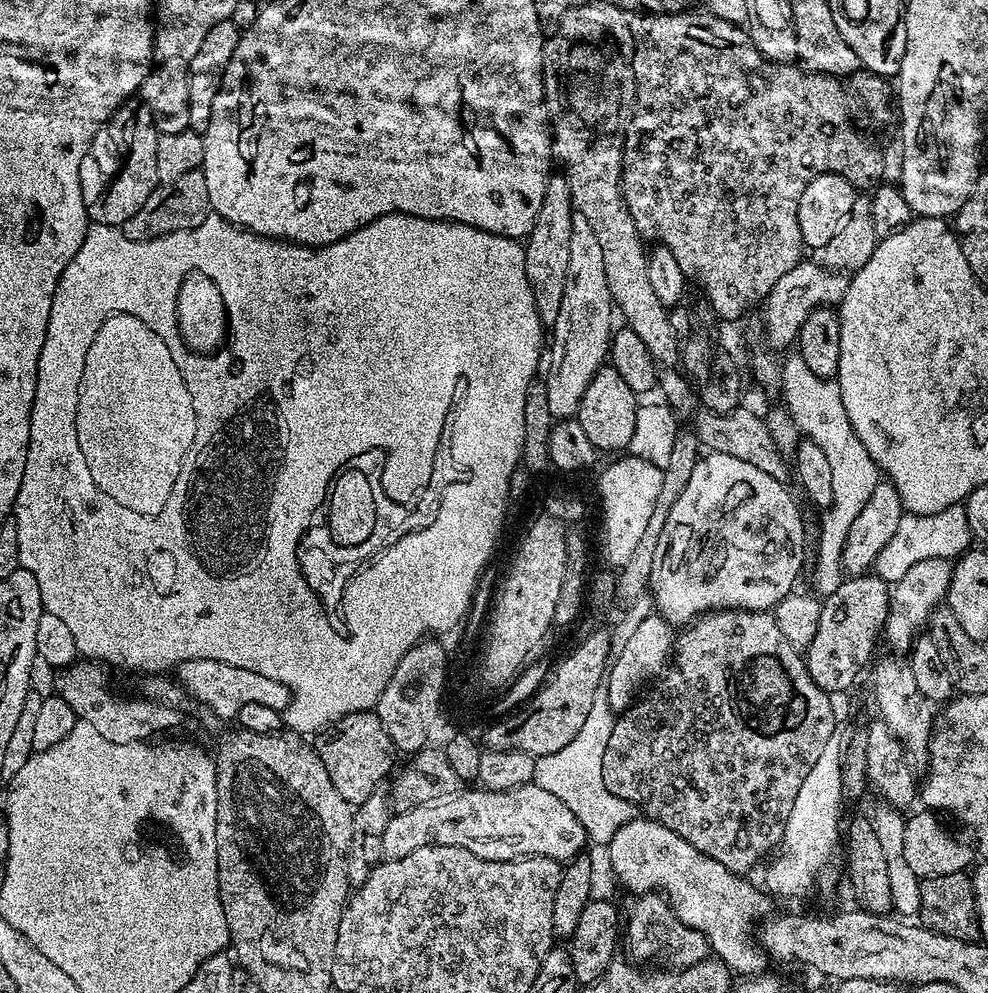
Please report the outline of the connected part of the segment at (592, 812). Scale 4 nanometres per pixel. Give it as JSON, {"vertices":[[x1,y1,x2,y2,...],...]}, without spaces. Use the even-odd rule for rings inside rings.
{"vertices":[[600,685,594,694,594,703,590,706,589,716,577,737,557,753,537,757,533,776,533,783,550,794,556,794,556,797,574,811,575,817,586,829,589,839,600,846,607,846,622,826,628,825,638,816,636,805,630,800,618,798,616,794,607,790,602,777,602,759,610,740,615,717,616,714,609,702,607,685]]}

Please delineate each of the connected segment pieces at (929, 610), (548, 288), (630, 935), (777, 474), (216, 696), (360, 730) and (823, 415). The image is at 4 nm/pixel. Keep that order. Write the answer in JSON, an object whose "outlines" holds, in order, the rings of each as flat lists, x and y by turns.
{"outlines":[[[930,558,926,562,918,562,915,566,910,566,906,570,903,578,898,578,896,584,891,585,888,593,888,620,882,629,883,635,888,635,888,644,893,648,893,653,903,654,911,653,912,641,921,635,920,628,929,623,932,613,945,603,948,587,952,581,952,569,954,567,952,560,943,560,942,558]],[[563,174,549,176,538,218,534,218,534,226,524,244,526,274,534,294,534,306,538,310,540,323,546,328,558,322,562,294,566,291,566,265,570,262,570,226,573,211,570,186,566,178]],[[659,892,643,893,637,900,624,928,628,950,638,960,652,960,660,955,667,958,675,969,688,968,711,955,708,937,692,927,687,927,672,912,668,900]],[[747,406,735,408,733,412,709,412,700,410,700,413,693,418,691,427,700,441,701,445,708,452,718,454,730,454,734,458,742,458,742,462,750,462,750,466,758,466,770,478,784,482,790,476,790,464,784,461,768,424,756,412,751,412]],[[187,660,179,665,179,683,183,685,185,693,202,704,210,707,210,712,221,721,235,721,238,710,249,702,259,702,262,706,270,706,270,710,283,713,288,707,290,693,282,682,274,682,274,678,265,678,263,674,254,674,254,670,246,670,243,664,227,664,217,660]],[[375,711,351,712,341,720,335,720,315,737,314,747,334,782,334,790,353,806,366,802,370,794,381,787,380,783,392,772,392,763,398,759,396,747,390,742,390,734,382,726]],[[792,354,788,361,786,359,783,361,778,388,779,391,784,391,784,404,788,407,793,422,804,431,803,435,807,439,822,446,826,459,830,462,830,470,834,470,834,494,837,498,845,496,852,503,851,511,858,513,870,498,876,484,882,480,882,473,870,458,870,454,866,454,866,448,862,446,862,442,858,442,858,434,854,434,854,426,850,426,850,418,846,418,846,406,842,406,842,394,835,379,818,378,816,374,811,373,806,362,800,360,799,355]]]}

